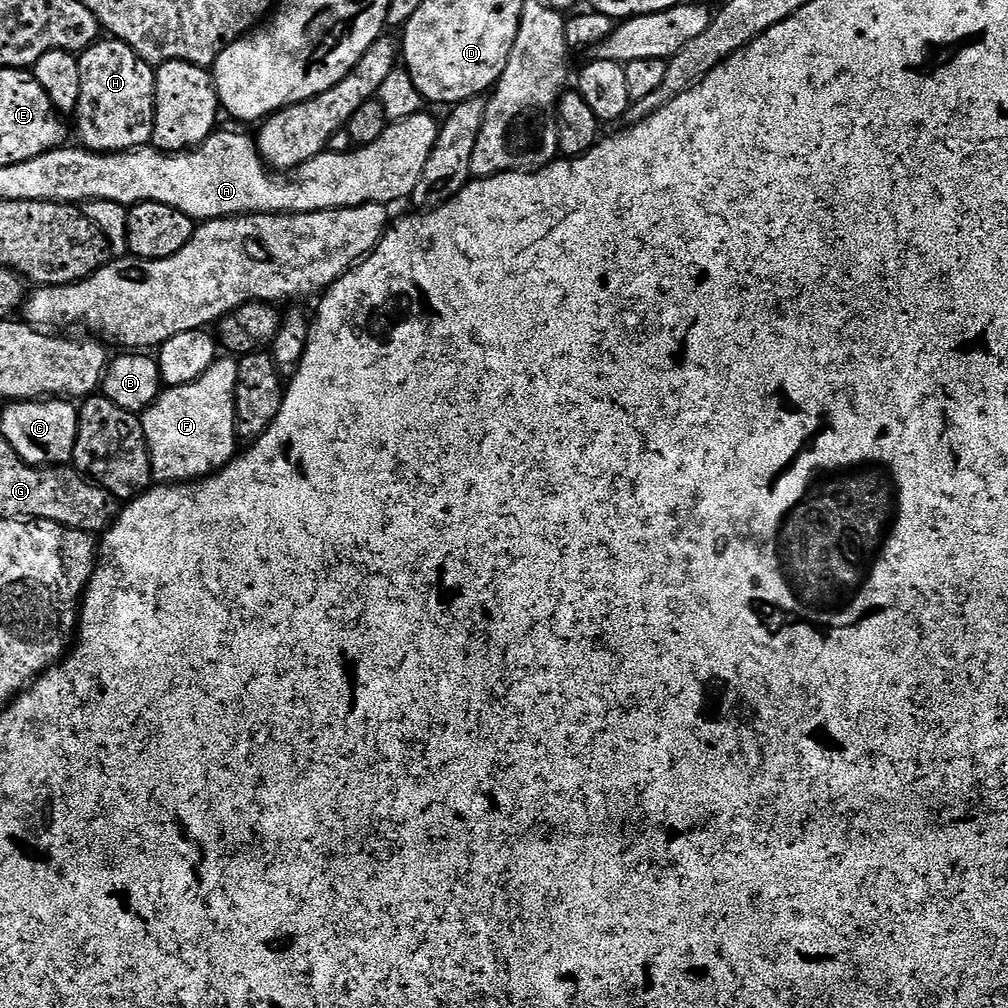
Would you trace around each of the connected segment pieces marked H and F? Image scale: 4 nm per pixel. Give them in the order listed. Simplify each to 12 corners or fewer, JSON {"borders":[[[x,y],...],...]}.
{"borders":[[[125,40],[79,53],[90,152],[152,144],[156,68]],[[237,361],[165,387],[142,414],[153,481],[238,454]]]}

